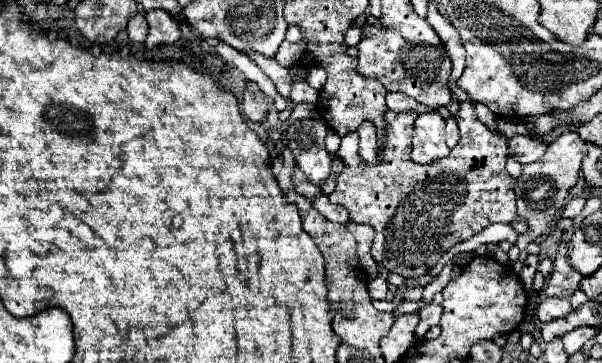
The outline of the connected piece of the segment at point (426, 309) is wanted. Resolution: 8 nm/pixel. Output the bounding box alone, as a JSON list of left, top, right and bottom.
[415,302,443,340]

